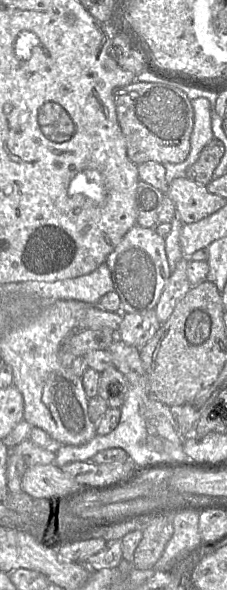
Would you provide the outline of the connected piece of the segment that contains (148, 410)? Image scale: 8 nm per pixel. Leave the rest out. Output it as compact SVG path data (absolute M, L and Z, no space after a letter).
M130 385L120 410L120 421L112 432L106 435L96 434L89 442L82 445L62 446L55 452L54 464L62 467L72 462L86 462L98 452L109 448L122 448L135 465L162 460L193 460L183 450L184 439L176 430L170 407L152 397L147 388Z

